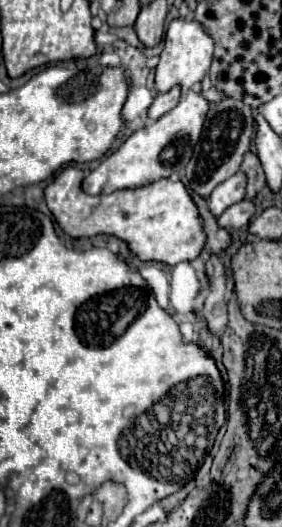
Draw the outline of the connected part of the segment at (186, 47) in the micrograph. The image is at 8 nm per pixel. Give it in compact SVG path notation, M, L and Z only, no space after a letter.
M173 19L167 27L167 35L165 35L165 49L159 55L159 65L155 71L155 87L159 93L169 91L173 85L181 85L181 91L187 93L191 89L191 85L199 83L203 79L203 75L209 71L211 59L213 59L213 39L207 33L205 25L191 19Z

